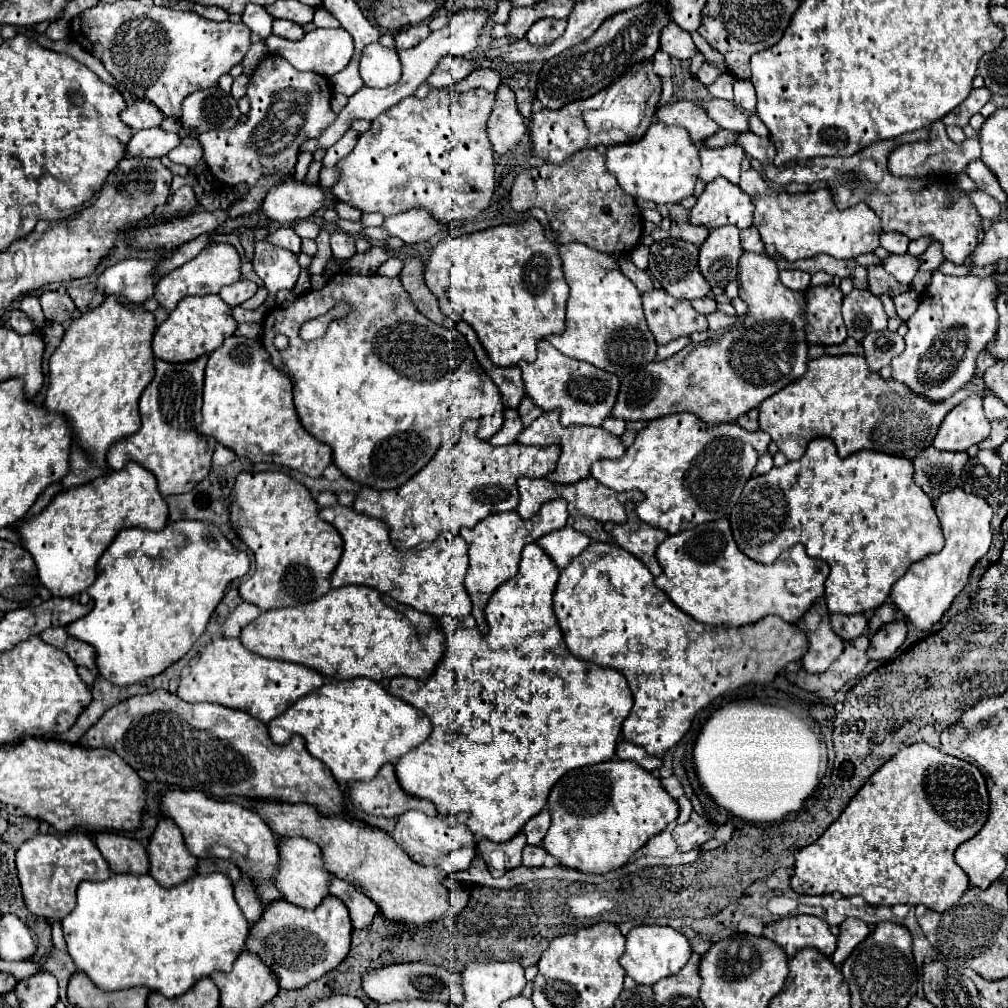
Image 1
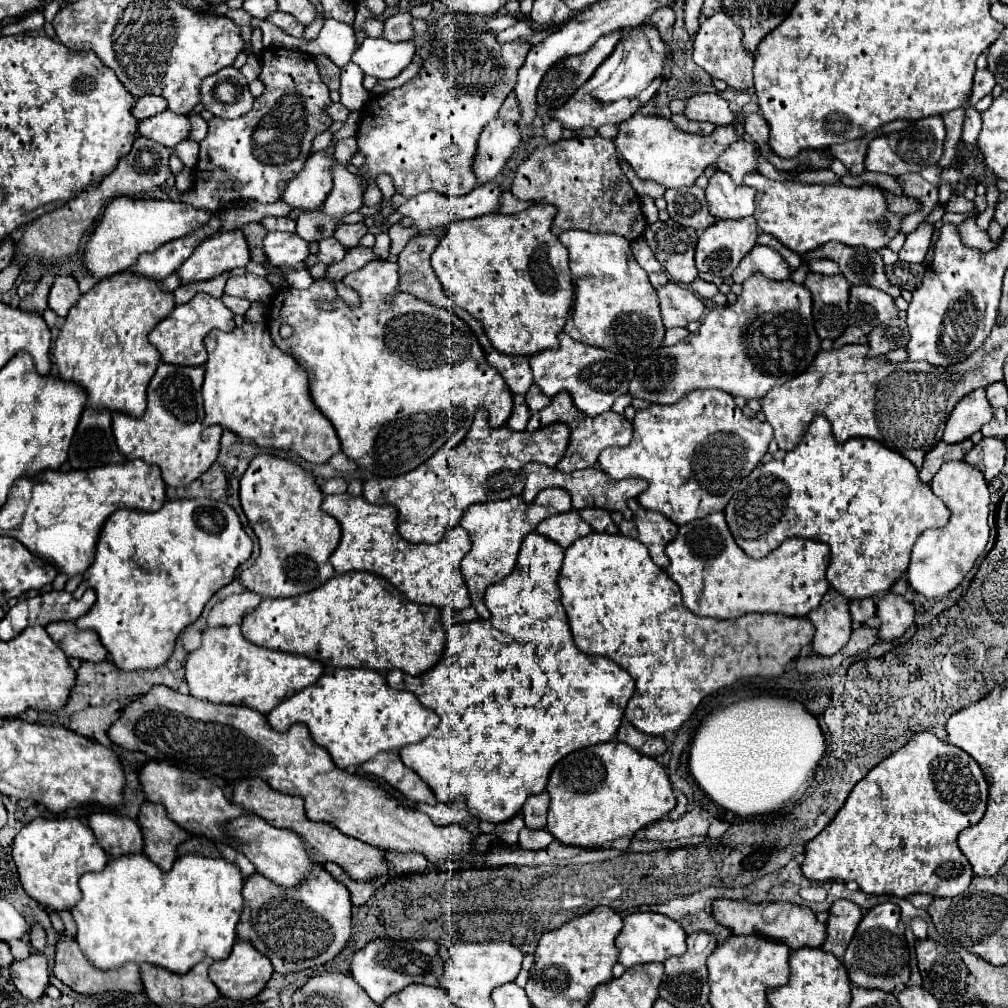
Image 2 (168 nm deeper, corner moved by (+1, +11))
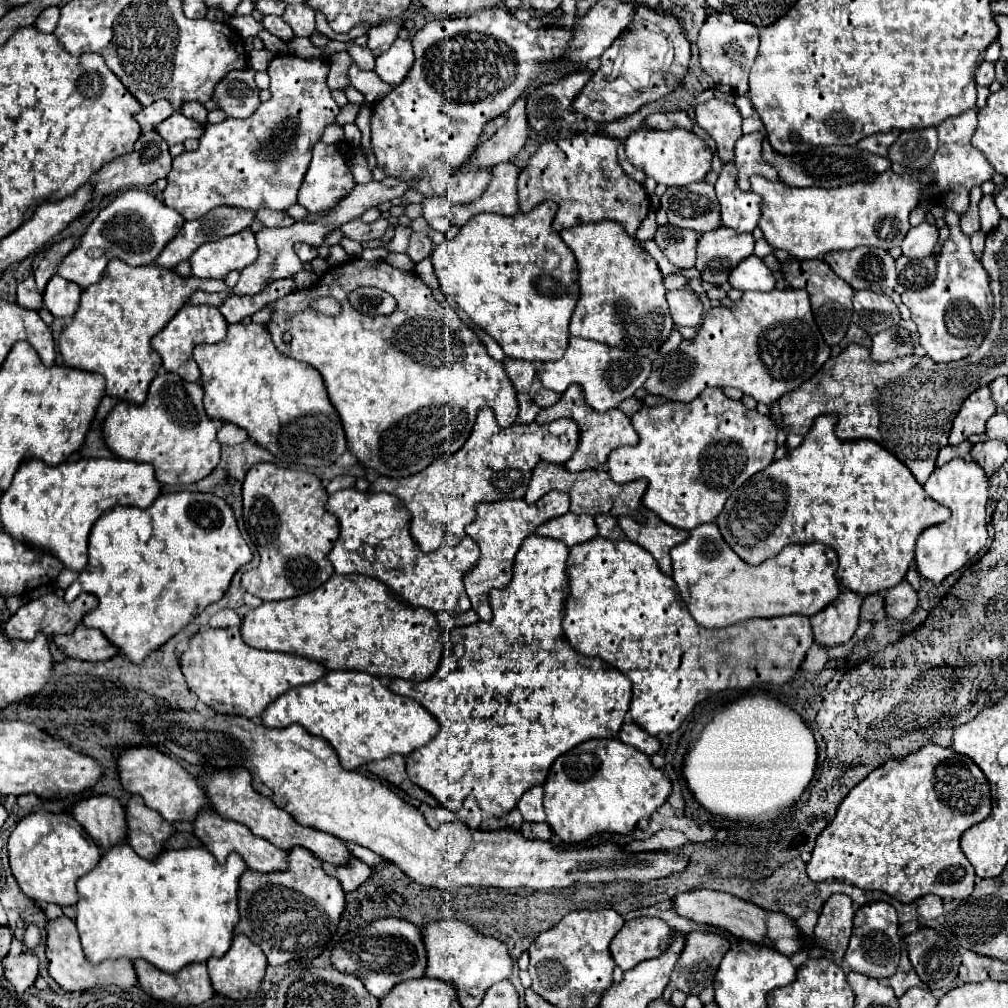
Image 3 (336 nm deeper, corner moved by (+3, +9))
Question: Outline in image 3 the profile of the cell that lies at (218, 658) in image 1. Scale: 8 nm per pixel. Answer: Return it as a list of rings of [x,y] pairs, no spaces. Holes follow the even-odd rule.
[[[239,627],[207,629],[189,639],[189,649],[181,655],[181,671],[189,689],[217,713],[259,717],[269,703],[293,687],[319,681],[327,671],[311,659],[299,655],[257,651],[241,639]]]

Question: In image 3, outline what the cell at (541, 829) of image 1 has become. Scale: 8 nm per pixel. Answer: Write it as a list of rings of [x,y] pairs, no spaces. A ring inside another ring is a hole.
[[[537,785],[533,789],[527,789],[523,797],[517,803],[517,809],[521,811],[523,819],[529,823],[539,823],[545,821],[545,811],[543,811],[543,787]]]

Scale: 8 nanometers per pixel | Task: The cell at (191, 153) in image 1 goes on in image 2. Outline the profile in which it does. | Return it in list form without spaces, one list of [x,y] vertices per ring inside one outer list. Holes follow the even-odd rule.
[[[191,115],[189,117],[191,121],[191,131],[189,131],[189,139],[191,141],[203,141],[205,135],[207,135],[207,123],[201,119],[201,115]]]

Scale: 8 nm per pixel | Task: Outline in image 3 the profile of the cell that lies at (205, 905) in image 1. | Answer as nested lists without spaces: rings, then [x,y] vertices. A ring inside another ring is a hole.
[[[117,843],[105,851],[95,869],[77,881],[77,931],[83,953],[91,963],[127,957],[147,959],[165,973],[177,973],[189,963],[207,961],[209,957],[223,957],[233,939],[233,927],[239,921],[237,911],[237,883],[247,869],[239,853],[229,853],[225,863],[217,863],[213,853],[205,847],[163,849],[155,861],[139,857],[129,843]]]

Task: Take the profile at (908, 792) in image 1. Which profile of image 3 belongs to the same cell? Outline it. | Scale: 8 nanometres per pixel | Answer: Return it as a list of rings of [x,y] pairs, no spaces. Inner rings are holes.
[[[929,743],[919,753],[887,761],[849,791],[837,807],[835,819],[817,837],[807,875],[811,881],[839,879],[859,889],[877,889],[901,903],[913,903],[927,893],[941,899],[967,899],[973,893],[975,869],[963,855],[959,839],[963,831],[989,817],[989,813],[991,789],[983,771],[969,757]]]

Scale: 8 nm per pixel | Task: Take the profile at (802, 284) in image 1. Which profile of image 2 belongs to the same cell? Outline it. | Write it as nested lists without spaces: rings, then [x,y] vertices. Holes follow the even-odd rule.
[[[755,245],[739,263],[739,267],[733,271],[733,281],[735,283],[743,283],[751,273],[761,271],[765,277],[769,279],[791,279],[793,269],[789,267],[789,263],[771,247],[763,247],[763,245]]]

